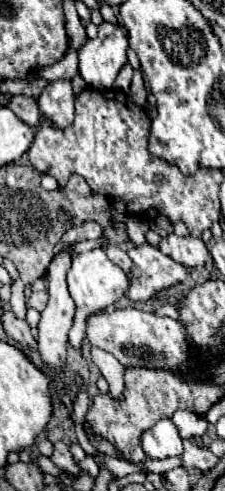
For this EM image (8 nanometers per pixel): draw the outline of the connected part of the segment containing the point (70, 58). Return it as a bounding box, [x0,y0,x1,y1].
[38,49,77,82]

